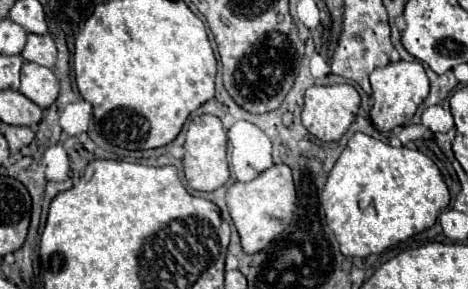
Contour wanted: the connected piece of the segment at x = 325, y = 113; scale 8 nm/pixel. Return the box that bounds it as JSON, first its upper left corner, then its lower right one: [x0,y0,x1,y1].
[302,83,360,141]

